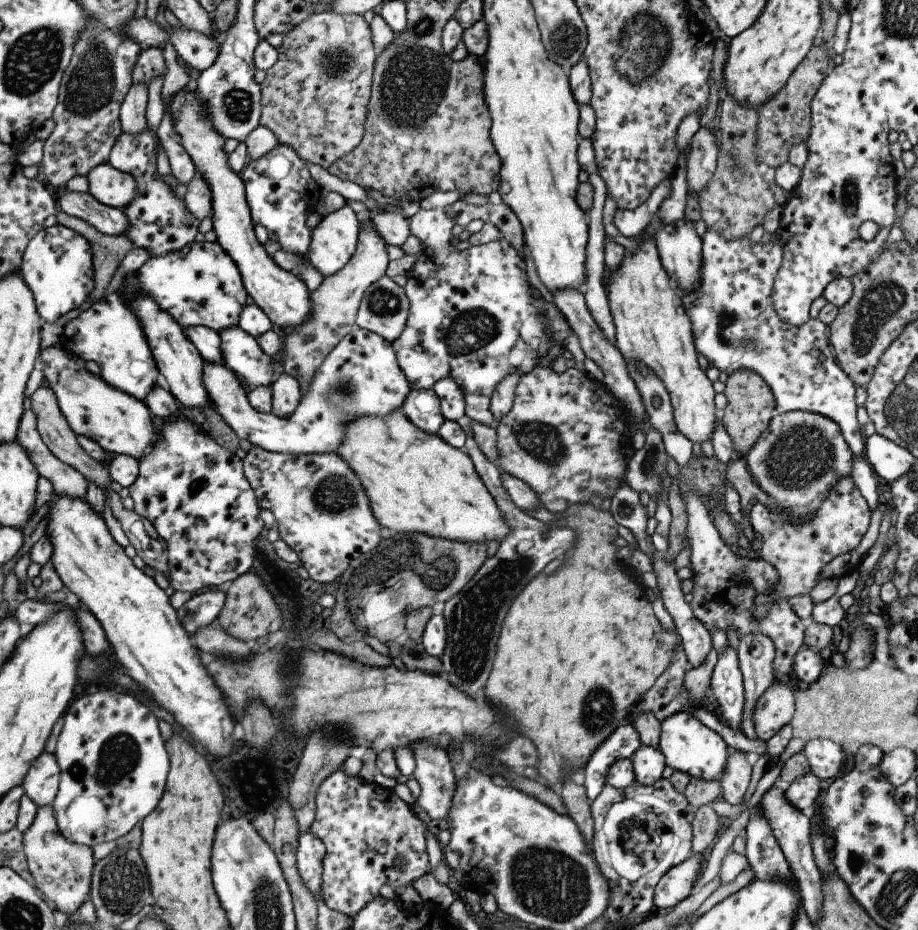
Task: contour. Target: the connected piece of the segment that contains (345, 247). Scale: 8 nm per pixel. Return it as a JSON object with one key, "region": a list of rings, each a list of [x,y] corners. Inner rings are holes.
{"region":[[[344,204],[342,208],[331,212],[315,226],[312,230],[307,258],[323,274],[324,277],[333,275],[341,270],[352,258],[359,243],[358,235],[361,231],[361,224],[356,219],[354,210]]]}

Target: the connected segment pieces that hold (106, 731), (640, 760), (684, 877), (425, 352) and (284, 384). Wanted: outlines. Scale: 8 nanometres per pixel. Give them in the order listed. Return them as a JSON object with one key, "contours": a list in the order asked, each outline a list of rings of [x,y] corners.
{"contours":[[[[100,690],[78,698],[63,716],[64,726],[54,753],[61,770],[59,789],[51,805],[61,835],[92,849],[96,844],[118,840],[128,834],[156,808],[167,783],[168,751],[158,729],[157,717],[134,696]]],[[[642,745],[631,756],[636,783],[652,786],[662,779],[665,758],[659,749]]],[[[696,853],[672,867],[660,878],[653,896],[656,909],[674,908],[692,894],[693,886],[700,878],[702,860],[706,857],[707,855]]],[[[457,200],[454,204],[451,204],[444,209],[421,208],[416,214],[408,218],[411,234],[416,236],[421,242],[422,249],[415,254],[416,261],[411,267],[411,270],[406,273],[408,276],[407,282],[406,285],[403,286],[409,300],[407,323],[404,330],[400,333],[400,336],[397,336],[396,340],[393,340],[391,343],[397,356],[398,366],[402,369],[411,390],[432,389],[434,384],[439,380],[453,378],[454,382],[462,389],[462,394],[464,395],[466,418],[496,428],[498,423],[493,419],[493,414],[490,412],[489,406],[492,395],[495,394],[496,389],[499,386],[499,382],[502,382],[508,375],[512,375],[513,373],[519,373],[519,376],[521,377],[522,375],[527,375],[529,372],[532,372],[532,369],[539,364],[541,359],[544,359],[547,356],[549,351],[557,343],[562,343],[562,348],[565,349],[563,341],[573,333],[573,330],[567,322],[566,317],[563,315],[563,312],[555,305],[555,303],[547,302],[544,297],[535,297],[533,295],[533,286],[530,284],[530,281],[528,281],[528,275],[526,275],[525,259],[514,248],[514,245],[510,244],[508,239],[502,237],[494,242],[489,242],[488,244],[472,244],[468,249],[461,251],[454,249],[450,243],[453,236],[455,236],[455,232],[452,228],[457,226],[456,216],[466,204],[465,201]]],[[[283,372],[270,384],[270,388],[273,398],[271,413],[287,419],[296,410],[303,396],[299,380]]]]}

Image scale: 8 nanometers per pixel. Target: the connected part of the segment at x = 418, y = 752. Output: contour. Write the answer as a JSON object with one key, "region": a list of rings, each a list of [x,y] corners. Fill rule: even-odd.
{"region":[[[417,741],[410,746],[410,750],[415,758],[412,777],[419,782],[421,788],[416,803],[426,810],[431,820],[444,820],[449,816],[457,787],[449,754],[423,741]]]}

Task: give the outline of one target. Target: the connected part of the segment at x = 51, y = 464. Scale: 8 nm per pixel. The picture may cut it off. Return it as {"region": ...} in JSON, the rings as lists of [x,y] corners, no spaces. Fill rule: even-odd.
{"region":[[[32,409],[23,412],[15,440],[24,447],[39,476],[53,484],[54,494],[85,498],[87,478],[52,454],[38,432],[37,418]]]}

